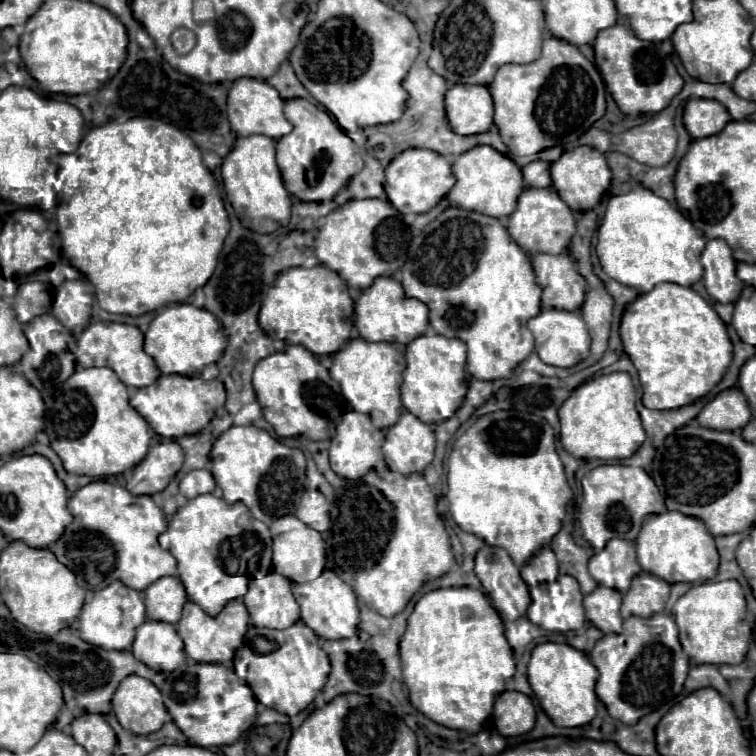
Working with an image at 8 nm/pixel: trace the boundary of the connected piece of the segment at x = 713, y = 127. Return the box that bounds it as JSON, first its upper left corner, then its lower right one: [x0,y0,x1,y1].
[684,98,732,138]

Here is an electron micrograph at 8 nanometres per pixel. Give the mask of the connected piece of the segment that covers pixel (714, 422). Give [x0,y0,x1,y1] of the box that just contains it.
[696,388,750,430]

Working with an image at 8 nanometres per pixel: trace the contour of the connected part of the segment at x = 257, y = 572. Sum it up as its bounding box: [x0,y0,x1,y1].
[158,494,272,616]

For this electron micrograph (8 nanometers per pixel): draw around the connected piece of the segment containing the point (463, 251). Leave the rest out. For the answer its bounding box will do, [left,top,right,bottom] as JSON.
[402,208,542,380]

